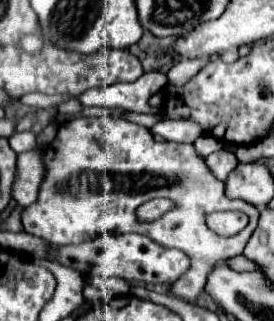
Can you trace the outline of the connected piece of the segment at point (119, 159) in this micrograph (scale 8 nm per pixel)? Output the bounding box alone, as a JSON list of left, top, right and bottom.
[22,118,258,302]

